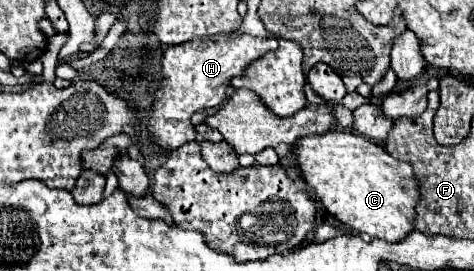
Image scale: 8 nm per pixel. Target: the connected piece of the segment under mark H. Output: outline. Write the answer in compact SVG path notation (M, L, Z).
M220 33L214 37L192 39L182 45L170 45L162 57L162 87L154 101L154 113L150 115L148 129L154 133L154 141L164 149L178 149L180 145L194 141L196 133L190 123L192 113L216 107L226 99L226 91L234 77L244 75L246 67L278 47L276 37L252 37L242 33Z

